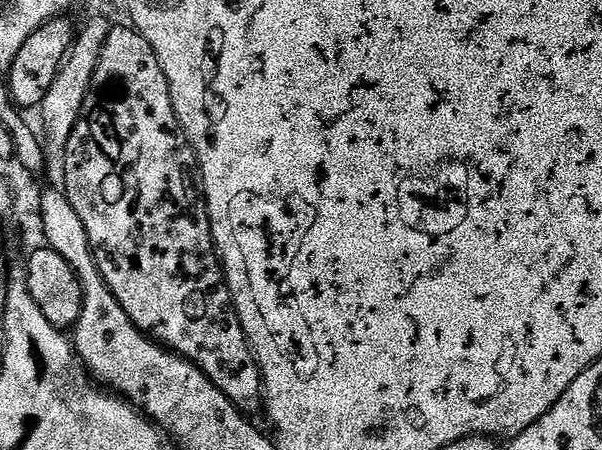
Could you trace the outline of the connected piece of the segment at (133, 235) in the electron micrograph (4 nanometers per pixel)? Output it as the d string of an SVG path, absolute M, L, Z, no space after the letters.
M114 26L109 33L109 39L103 45L101 59L95 69L93 81L90 85L86 100L83 101L81 119L71 133L67 143L66 185L65 195L71 201L71 209L79 213L83 221L83 229L87 229L87 237L91 241L93 260L111 293L123 305L123 313L131 317L137 328L144 331L150 339L172 349L175 354L185 359L190 359L224 395L230 399L237 408L246 413L260 408L263 403L263 384L261 382L261 369L257 366L257 359L253 356L253 349L249 345L249 338L245 335L243 325L237 316L233 298L229 292L229 285L225 282L225 272L219 258L219 252L213 245L213 230L209 220L209 209L205 205L202 188L199 186L199 168L197 154L181 123L175 117L175 109L171 105L171 89L167 85L167 77L163 77L163 69L159 65L159 57L155 57L155 49L147 45L147 41L132 26Z

